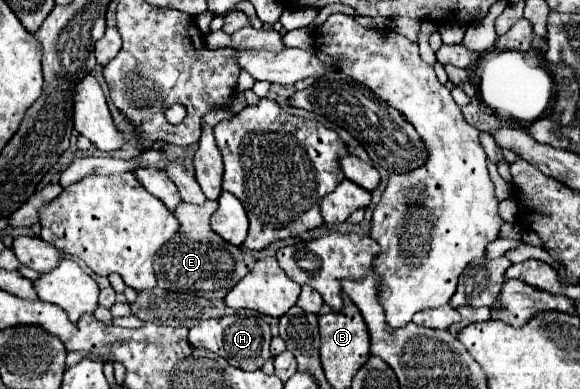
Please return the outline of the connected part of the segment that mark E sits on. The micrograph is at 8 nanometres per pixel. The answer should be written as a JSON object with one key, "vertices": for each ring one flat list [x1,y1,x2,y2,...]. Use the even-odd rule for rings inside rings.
{"vertices":[[206,201,204,205,180,203,174,215,180,223,178,233,168,243,164,243,154,259,154,273,158,277,158,287,180,293,196,293,206,299,224,299,230,289,246,277,254,267,254,257,246,249,234,247,220,239,210,227,210,215,218,209,218,201]]}

